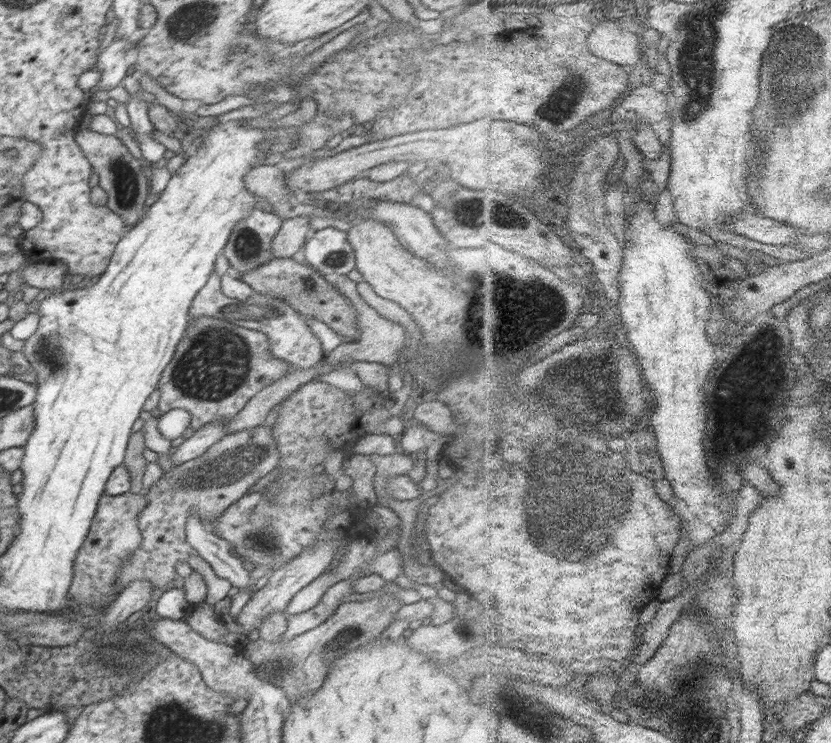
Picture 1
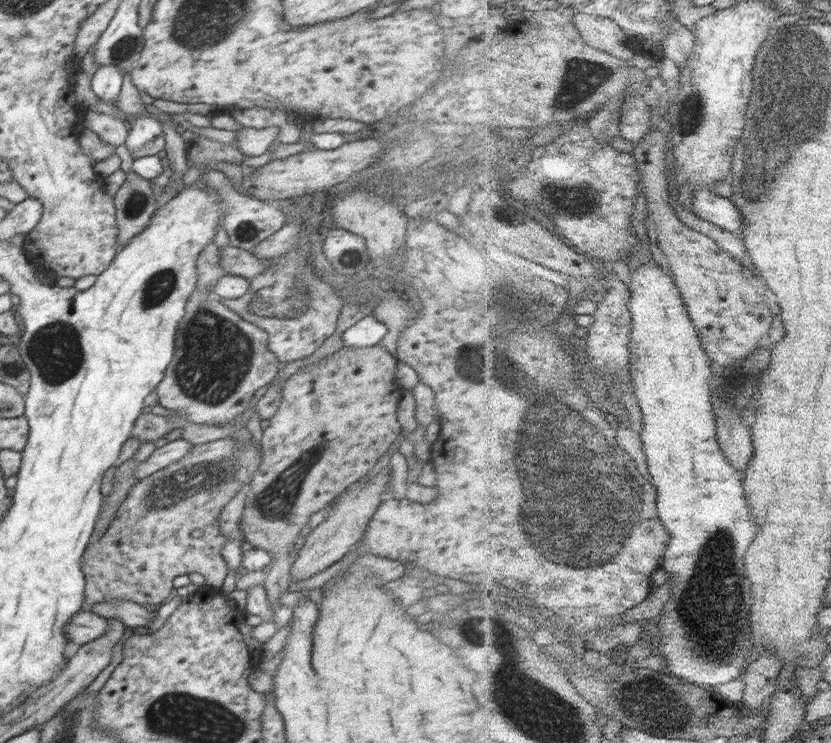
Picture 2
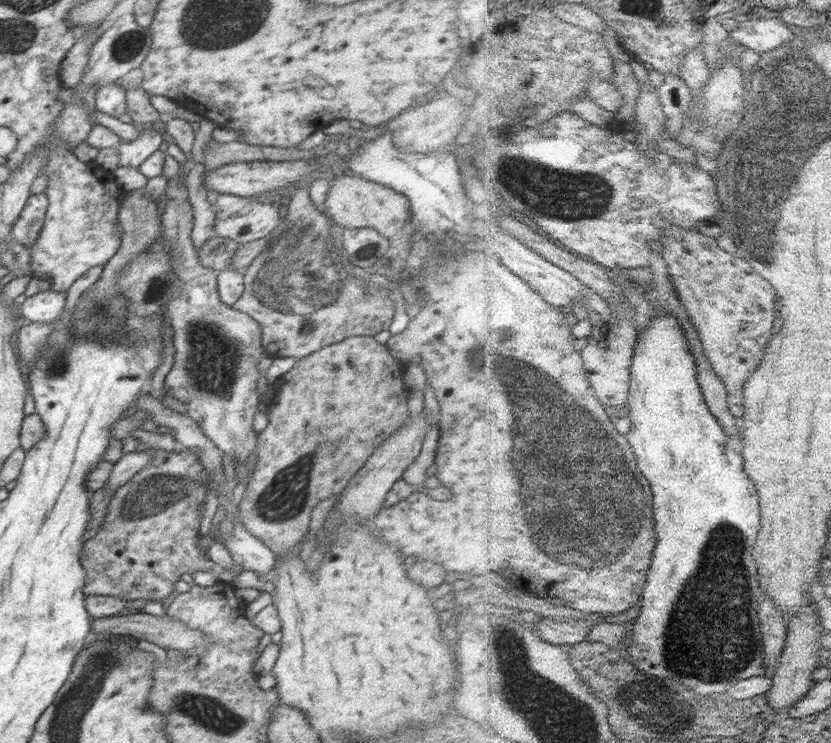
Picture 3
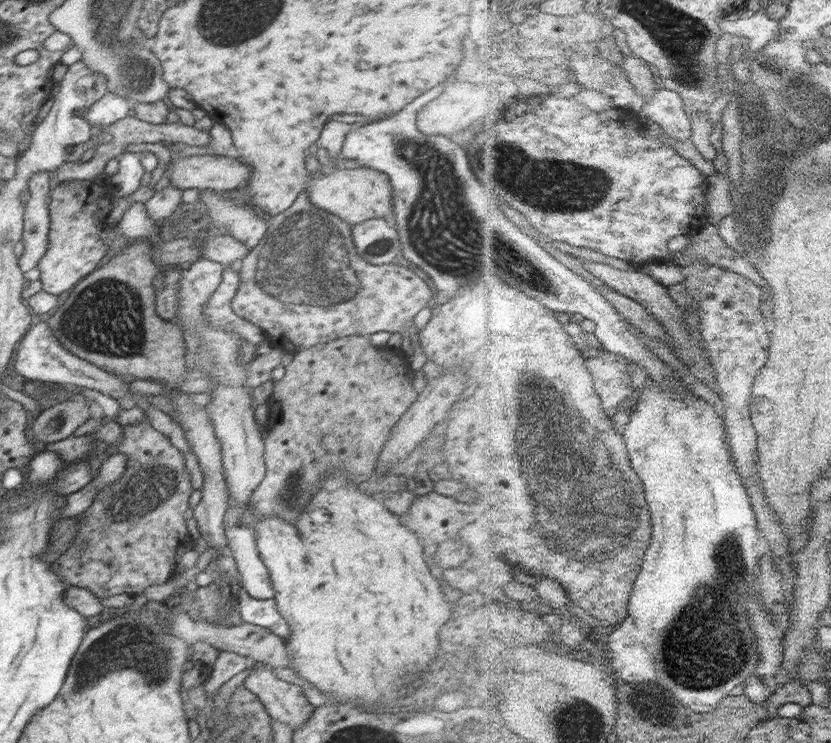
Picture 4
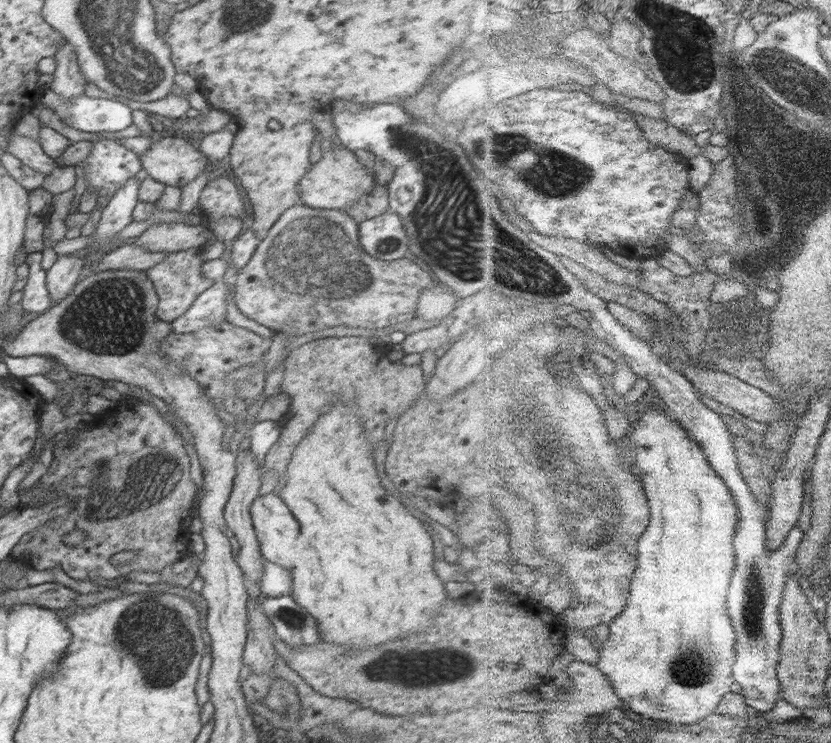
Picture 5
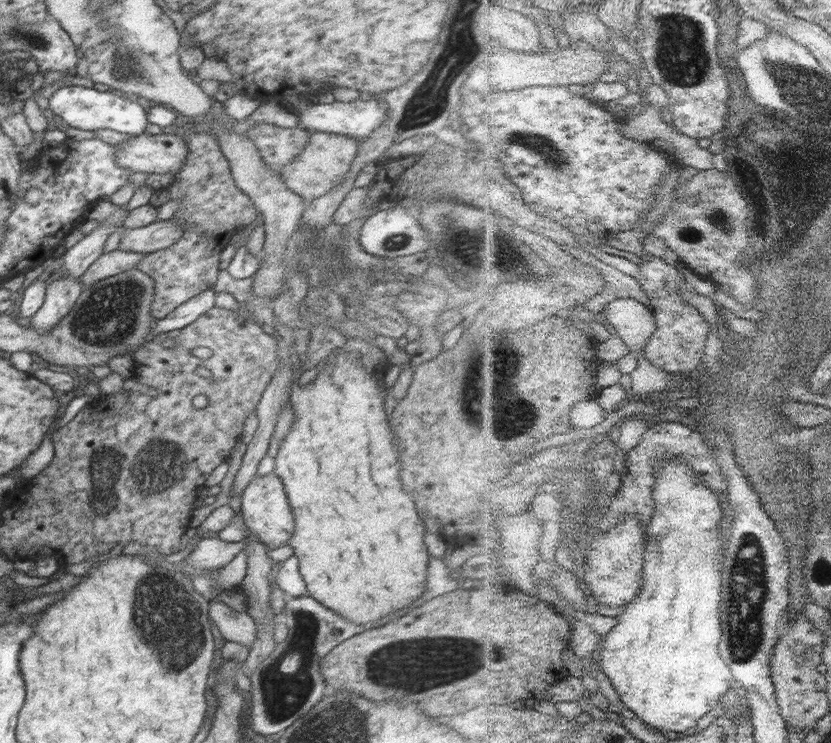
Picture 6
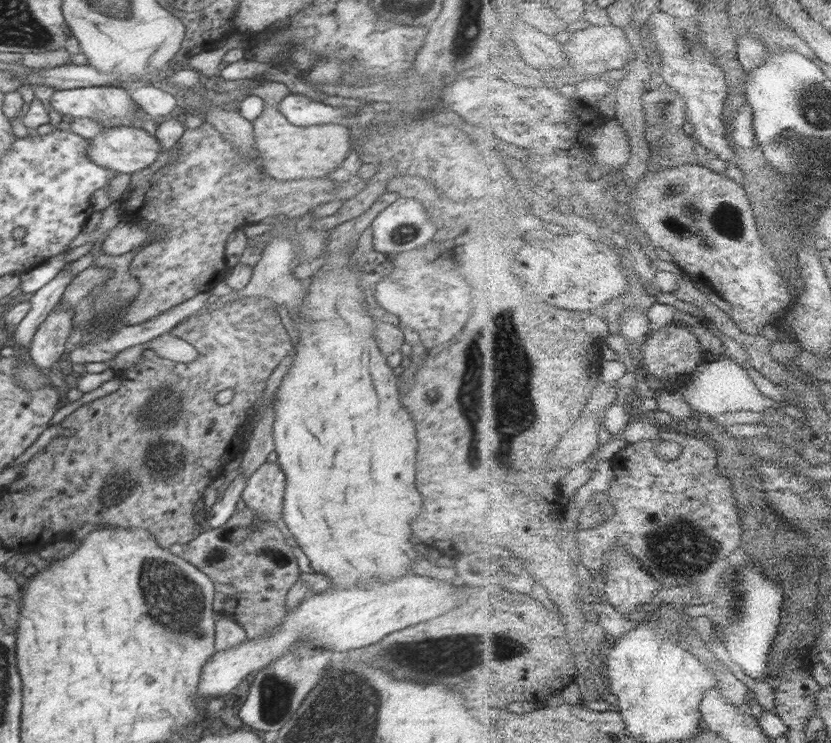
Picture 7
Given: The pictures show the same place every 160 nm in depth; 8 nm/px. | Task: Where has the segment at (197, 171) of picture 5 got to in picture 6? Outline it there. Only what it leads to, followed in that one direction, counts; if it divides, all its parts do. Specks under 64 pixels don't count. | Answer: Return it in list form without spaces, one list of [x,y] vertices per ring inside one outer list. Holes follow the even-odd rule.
[[[140,134],[130,136],[126,142],[115,145],[117,163],[131,172],[148,174],[177,174],[187,159],[188,149],[185,139],[178,135]]]

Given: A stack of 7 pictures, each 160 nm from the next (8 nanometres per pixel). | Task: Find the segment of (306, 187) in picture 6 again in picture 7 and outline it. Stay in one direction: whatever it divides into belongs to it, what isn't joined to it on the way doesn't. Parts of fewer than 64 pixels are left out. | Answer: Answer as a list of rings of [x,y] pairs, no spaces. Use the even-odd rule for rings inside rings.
[[[266,81],[250,90],[264,101],[262,113],[254,122],[254,148],[259,152],[259,164],[264,172],[278,180],[298,180],[326,177],[336,170],[352,150],[351,130],[347,124],[331,123],[310,127],[295,126],[279,111],[282,99],[291,92],[284,83]]]

